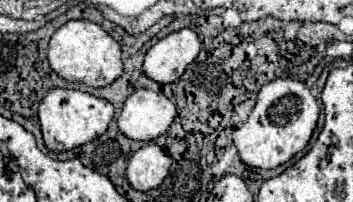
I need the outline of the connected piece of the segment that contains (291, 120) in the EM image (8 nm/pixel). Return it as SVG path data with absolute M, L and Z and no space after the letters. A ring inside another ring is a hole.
M276 79L266 83L258 93L256 107L252 109L248 121L232 135L242 163L258 169L276 169L278 165L284 165L308 145L316 129L318 113L318 101L312 97L306 83L296 79Z

